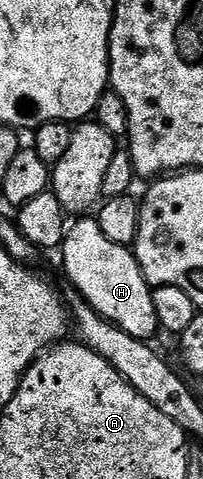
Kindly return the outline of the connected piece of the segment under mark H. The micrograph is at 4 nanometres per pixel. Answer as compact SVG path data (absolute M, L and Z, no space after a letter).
M78 219L69 226L65 241L60 246L62 265L66 268L66 277L75 285L77 292L96 310L104 320L110 321L118 329L123 329L138 341L149 342L150 337L159 336L156 307L152 307L152 286L144 279L138 260L127 246L112 243L104 231L100 231L100 223L96 219Z

